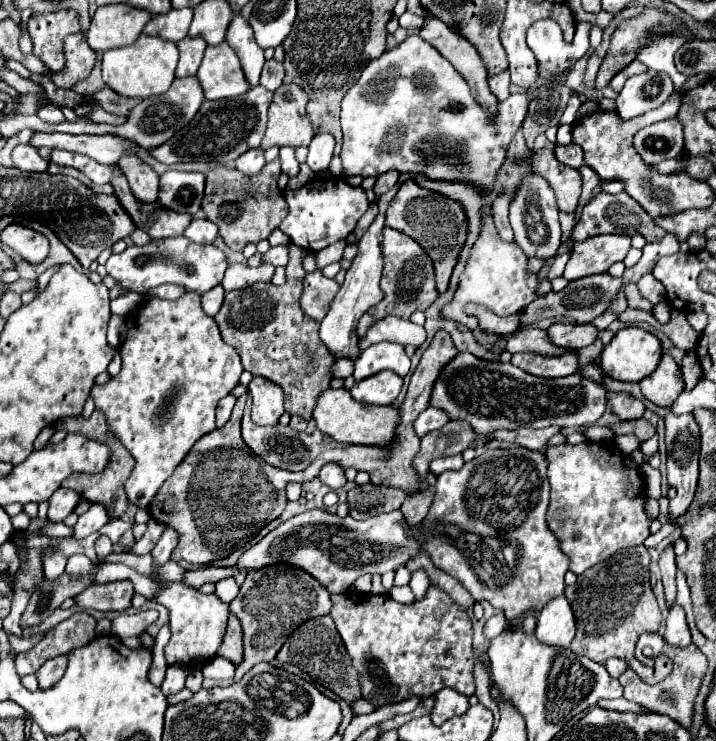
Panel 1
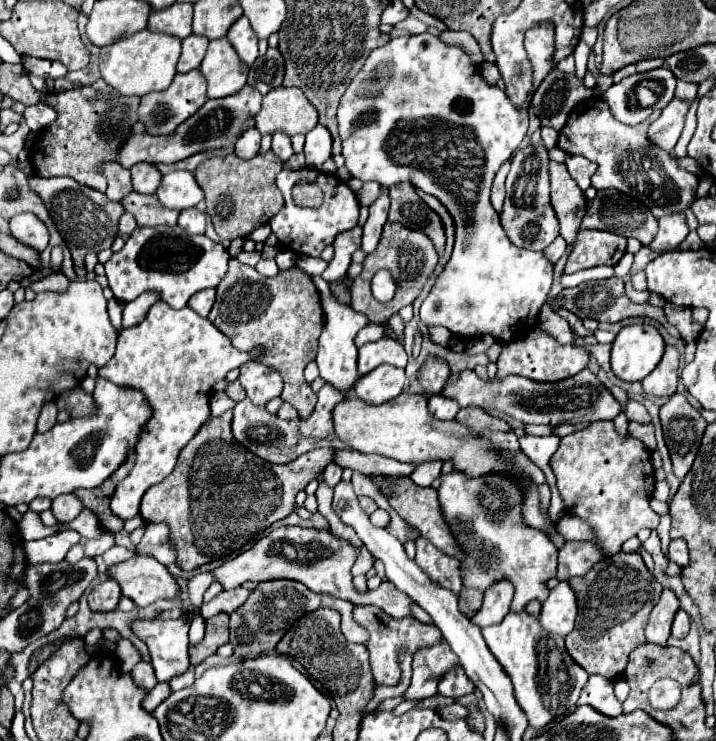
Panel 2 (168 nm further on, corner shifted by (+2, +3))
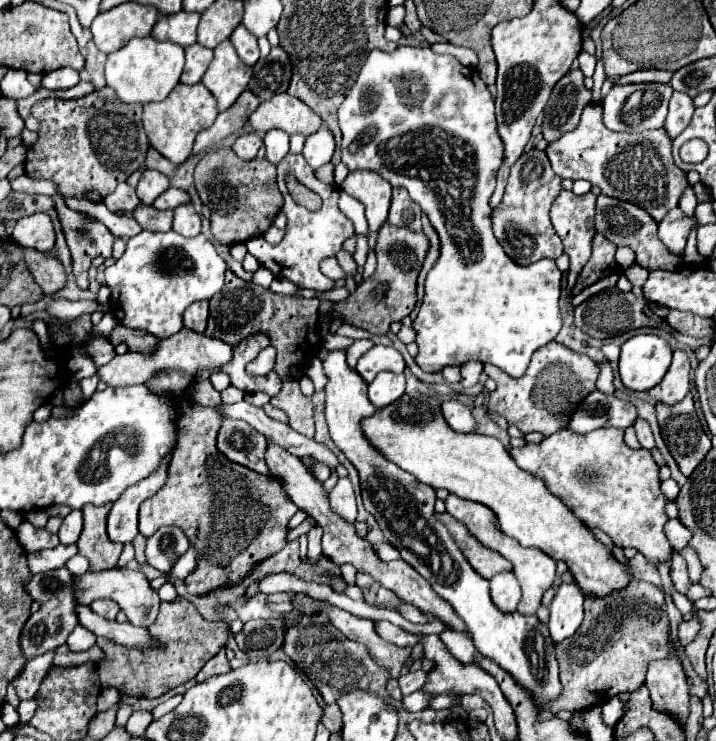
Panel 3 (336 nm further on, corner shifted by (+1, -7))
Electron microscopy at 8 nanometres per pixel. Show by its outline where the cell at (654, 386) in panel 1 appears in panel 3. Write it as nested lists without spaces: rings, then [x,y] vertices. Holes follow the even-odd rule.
[[[679,349],[673,351],[673,363],[671,363],[663,383],[659,383],[659,387],[651,389],[649,395],[655,401],[665,403],[665,405],[679,403],[691,389],[689,371],[691,371],[691,365],[689,365],[689,359],[687,359],[685,351],[679,351]]]

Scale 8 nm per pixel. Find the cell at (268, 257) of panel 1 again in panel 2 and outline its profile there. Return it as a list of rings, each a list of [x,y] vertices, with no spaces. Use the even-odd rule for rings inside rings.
[[[280,249],[278,251],[278,255],[276,255],[276,263],[278,263],[278,267],[280,269],[290,269],[290,267],[294,267],[294,253],[290,251],[290,249]]]

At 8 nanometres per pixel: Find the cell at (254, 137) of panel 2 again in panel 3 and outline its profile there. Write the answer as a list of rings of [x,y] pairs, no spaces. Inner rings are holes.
[[[247,133],[247,135],[241,135],[235,145],[233,145],[233,151],[237,153],[237,157],[241,157],[243,161],[251,161],[257,157],[257,151],[261,147],[261,137],[257,133]]]

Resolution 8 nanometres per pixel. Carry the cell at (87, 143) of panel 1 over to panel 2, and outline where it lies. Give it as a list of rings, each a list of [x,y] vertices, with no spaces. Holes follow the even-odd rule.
[[[244,85],[238,93],[228,95],[226,99],[210,99],[206,101],[190,119],[186,119],[172,135],[166,137],[154,137],[154,135],[130,135],[130,139],[124,143],[124,147],[118,153],[120,165],[130,169],[132,165],[146,161],[146,163],[178,163],[194,153],[206,151],[206,149],[218,149],[218,147],[232,147],[236,139],[250,127],[254,127],[254,115],[260,111],[262,95],[250,87]]]

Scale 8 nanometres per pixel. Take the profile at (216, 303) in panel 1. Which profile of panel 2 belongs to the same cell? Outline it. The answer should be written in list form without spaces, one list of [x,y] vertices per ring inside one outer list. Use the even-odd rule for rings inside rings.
[[[206,289],[202,293],[196,293],[194,297],[190,297],[190,309],[194,309],[198,315],[208,317],[212,305],[214,305],[214,297],[216,297],[216,289]]]

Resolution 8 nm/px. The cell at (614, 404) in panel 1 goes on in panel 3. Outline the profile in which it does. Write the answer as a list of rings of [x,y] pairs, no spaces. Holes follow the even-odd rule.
[[[637,417],[633,427],[635,427],[635,433],[637,433],[637,439],[639,439],[641,447],[645,447],[645,449],[655,447],[655,441],[653,441],[653,435],[651,435],[651,427],[649,427],[649,423],[645,419]]]

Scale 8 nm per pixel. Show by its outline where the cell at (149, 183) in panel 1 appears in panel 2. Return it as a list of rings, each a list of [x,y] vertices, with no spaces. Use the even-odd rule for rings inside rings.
[[[138,163],[130,171],[132,171],[132,187],[134,187],[134,191],[144,193],[144,195],[156,193],[156,189],[160,185],[160,179],[162,179],[162,175],[156,169],[156,165],[152,165],[152,163]]]

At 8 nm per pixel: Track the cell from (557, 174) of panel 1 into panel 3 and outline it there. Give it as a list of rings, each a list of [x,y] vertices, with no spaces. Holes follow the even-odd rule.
[[[561,191],[557,195],[557,199],[553,201],[551,205],[551,223],[557,231],[557,235],[561,237],[563,241],[563,247],[565,247],[565,253],[569,255],[571,259],[571,265],[569,265],[569,273],[567,273],[567,293],[568,301],[572,300],[572,291],[575,281],[577,281],[577,275],[579,271],[583,269],[583,265],[587,263],[589,255],[591,255],[591,239],[595,235],[595,225],[593,225],[593,215],[595,215],[595,195],[593,193],[587,193],[587,195],[581,195],[577,197],[573,191]]]

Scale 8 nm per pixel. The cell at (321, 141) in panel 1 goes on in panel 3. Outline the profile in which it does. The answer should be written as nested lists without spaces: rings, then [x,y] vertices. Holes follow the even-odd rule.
[[[321,127],[317,133],[307,137],[305,147],[303,147],[303,157],[313,169],[319,169],[321,165],[331,161],[333,151],[335,151],[335,141],[333,141],[331,131]]]

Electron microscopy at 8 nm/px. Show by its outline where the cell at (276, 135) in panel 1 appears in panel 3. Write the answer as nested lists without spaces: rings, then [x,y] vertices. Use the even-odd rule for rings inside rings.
[[[287,93],[275,95],[269,101],[263,101],[257,107],[257,111],[249,117],[249,123],[261,135],[271,129],[281,129],[289,135],[299,133],[305,137],[313,135],[323,125],[319,115],[315,115],[303,101]]]

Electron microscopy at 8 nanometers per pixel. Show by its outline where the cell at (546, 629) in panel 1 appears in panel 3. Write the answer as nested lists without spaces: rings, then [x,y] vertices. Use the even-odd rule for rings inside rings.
[[[561,585],[555,593],[551,603],[551,619],[549,619],[549,633],[555,643],[565,641],[571,637],[581,621],[583,621],[583,601],[585,593],[577,585]]]

